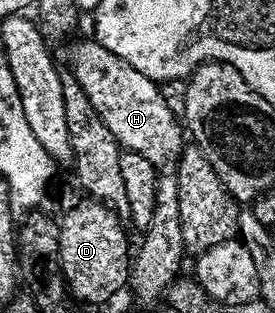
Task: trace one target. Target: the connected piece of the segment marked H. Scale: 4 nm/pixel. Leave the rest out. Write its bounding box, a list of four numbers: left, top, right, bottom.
[71,39,185,167]

